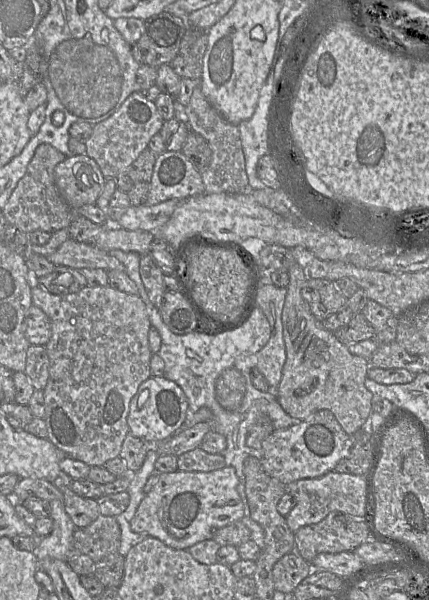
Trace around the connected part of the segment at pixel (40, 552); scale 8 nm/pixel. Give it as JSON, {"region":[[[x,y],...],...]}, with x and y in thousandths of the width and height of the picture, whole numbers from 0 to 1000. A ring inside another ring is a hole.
{"region":[[[121,833],[112,838],[114,843],[114,862],[119,863],[124,870],[124,880],[121,885],[117,887],[114,892],[100,897],[89,897],[84,912],[77,918],[79,925],[84,927],[84,932],[89,935],[89,947],[91,947],[91,938],[107,932],[107,930],[126,930],[135,933],[145,933],[156,937],[159,928],[163,927],[163,920],[170,915],[170,892],[177,883],[175,875],[166,868],[163,862],[156,858],[152,848],[149,848],[149,840],[145,835],[135,833]]]}

